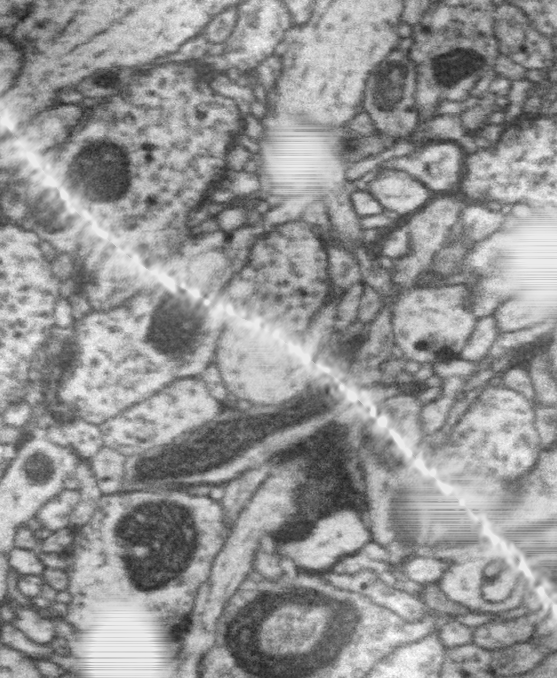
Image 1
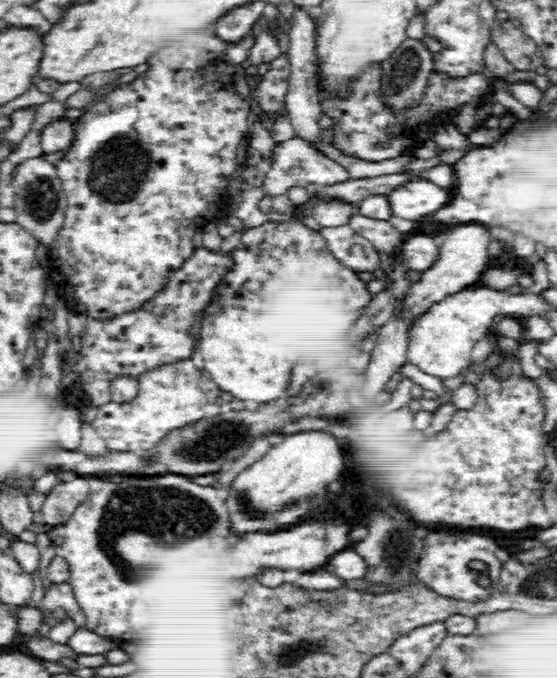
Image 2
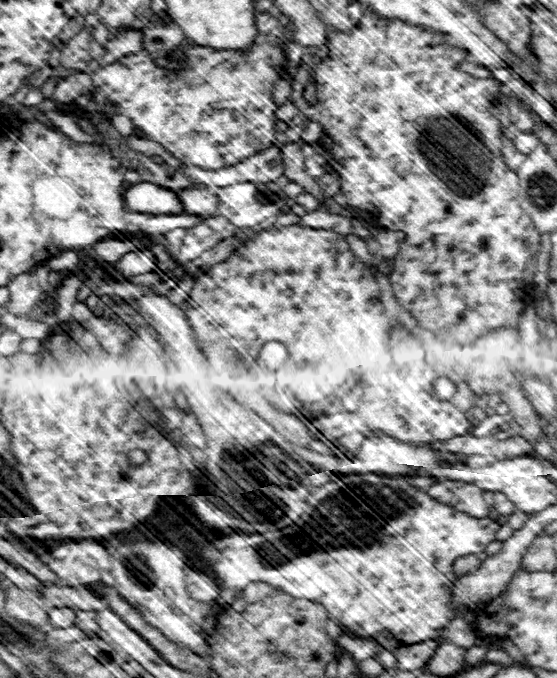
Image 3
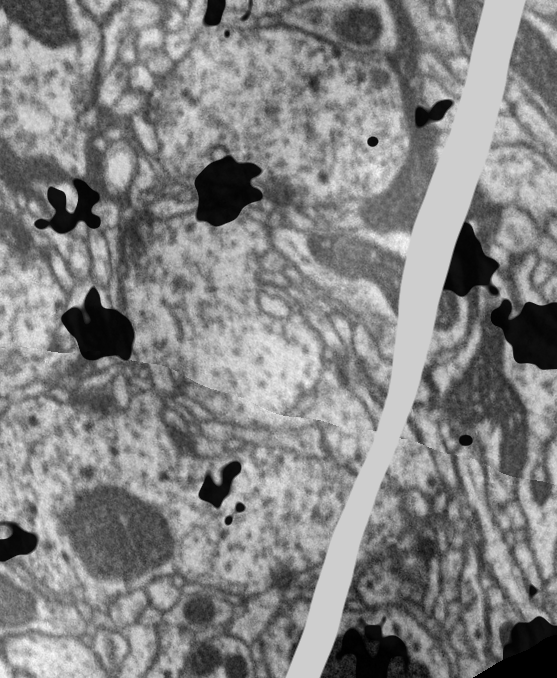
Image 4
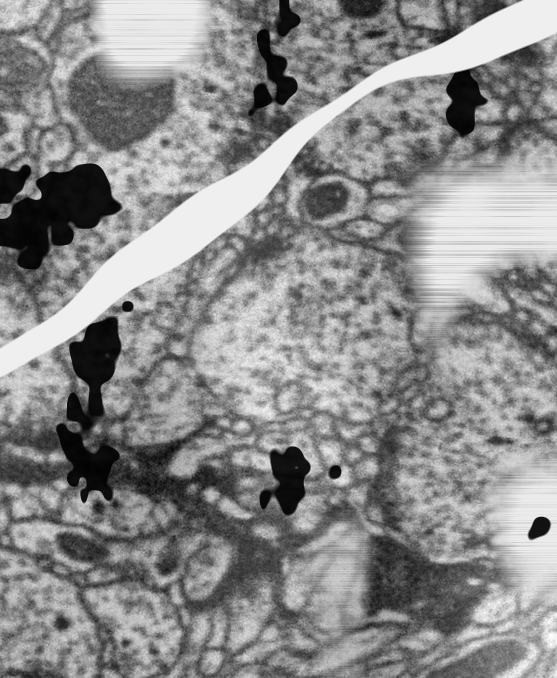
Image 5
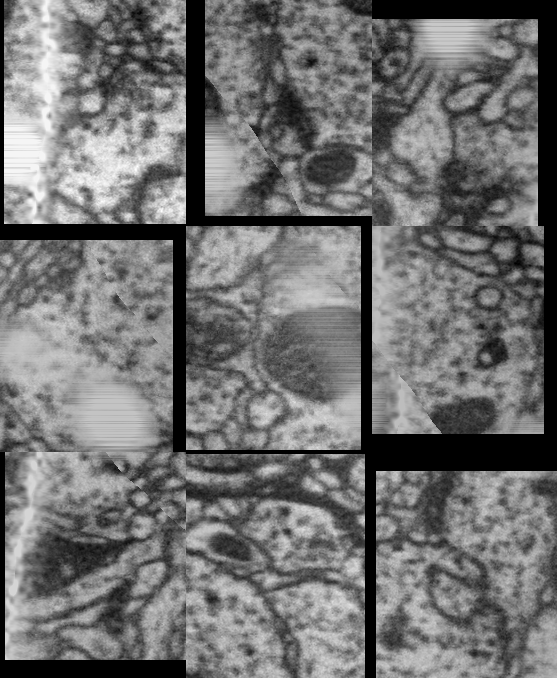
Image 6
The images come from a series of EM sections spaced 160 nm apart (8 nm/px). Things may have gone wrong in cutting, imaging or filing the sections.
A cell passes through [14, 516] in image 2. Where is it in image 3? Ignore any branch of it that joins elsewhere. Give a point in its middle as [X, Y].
[528, 491]

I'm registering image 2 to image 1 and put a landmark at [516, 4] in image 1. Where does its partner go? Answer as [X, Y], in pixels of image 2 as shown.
[523, 10]

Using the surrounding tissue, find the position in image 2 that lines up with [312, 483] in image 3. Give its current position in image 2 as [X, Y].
[220, 483]

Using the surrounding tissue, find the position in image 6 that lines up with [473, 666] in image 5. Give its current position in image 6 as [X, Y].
[115, 648]

